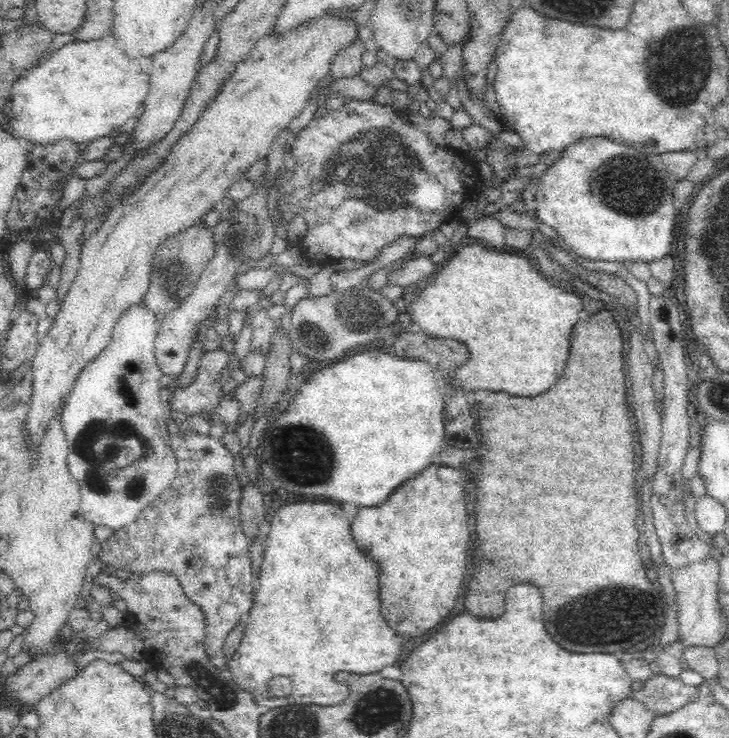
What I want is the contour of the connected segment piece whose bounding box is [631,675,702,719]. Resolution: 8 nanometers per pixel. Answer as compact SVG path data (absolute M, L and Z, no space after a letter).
M652 676L643 688L634 691L631 699L640 702L655 719L676 710L680 710L690 702L698 702L702 691L698 686L686 685L680 679L664 676Z

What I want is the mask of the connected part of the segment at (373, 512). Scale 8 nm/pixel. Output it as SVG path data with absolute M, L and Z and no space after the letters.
M428 466L424 472L420 472L420 476L408 480L408 484L404 484L404 488L398 488L396 494L392 494L388 498L388 504L382 504L380 508L362 508L360 514L355 516L351 521L351 534L353 535L356 544L360 546L361 550L368 550L370 548L370 554L374 560L380 560L380 566L384 568L384 604L382 604L382 612L384 612L384 618L388 620L388 624L392 624L392 628L398 632L398 636L404 639L404 636L408 638L418 638L422 636L424 632L428 632L430 628L434 628L436 624L442 622L442 618L448 616L448 612L454 608L456 604L456 596L458 596L458 590L462 588L462 580L464 580L464 572L466 572L466 564L468 564L468 540L470 540L470 528L468 528L468 512L466 512L466 498L464 498L464 476L462 472L454 470L454 468L448 468L448 466Z

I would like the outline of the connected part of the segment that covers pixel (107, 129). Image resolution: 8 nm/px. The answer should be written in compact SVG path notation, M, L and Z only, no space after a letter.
M114 30L109 33L104 33L101 37L95 39L73 41L64 44L54 53L43 57L36 67L29 69L20 76L4 106L5 113L9 119L8 123L5 123L5 125L13 136L17 136L17 138L23 140L25 143L30 141L30 144L48 144L48 142L54 142L54 140L60 140L60 138L70 138L76 143L84 145L88 141L112 136L117 133L120 126L124 126L127 121L135 117L143 107L143 103L150 92L153 63L153 56L129 56L122 46L118 33Z

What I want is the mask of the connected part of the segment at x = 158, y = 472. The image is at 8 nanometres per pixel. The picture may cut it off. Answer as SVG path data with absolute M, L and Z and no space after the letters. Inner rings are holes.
M144 296L135 303L129 304L128 308L125 308L120 316L117 316L115 320L111 338L106 348L100 351L100 354L96 356L95 359L92 359L84 368L78 373L70 392L68 393L66 406L64 406L64 410L62 410L62 424L64 425L64 431L66 431L66 440L68 441L68 468L70 469L70 473L72 476L78 481L81 490L81 503L80 508L84 513L84 518L88 521L92 521L95 525L104 525L106 527L112 528L115 531L117 528L124 526L127 522L133 521L136 518L137 512L144 508L144 505L152 500L155 496L158 496L164 488L166 488L171 480L176 476L177 466L175 456L169 451L168 441L170 435L167 431L166 424L164 421L164 410L159 400L159 387L158 382L161 378L160 371L158 367L155 365L153 361L153 352L154 348L154 338L156 338L156 327L157 327L157 319L159 314L154 312L148 305L146 305L146 301L144 301ZM116 438L140 438L140 442L142 442L142 446L144 446L144 454L138 458L138 460L134 460L132 464L128 464L128 466L116 466L114 464L114 456L116 456L116 450L114 450L114 444L116 444Z

